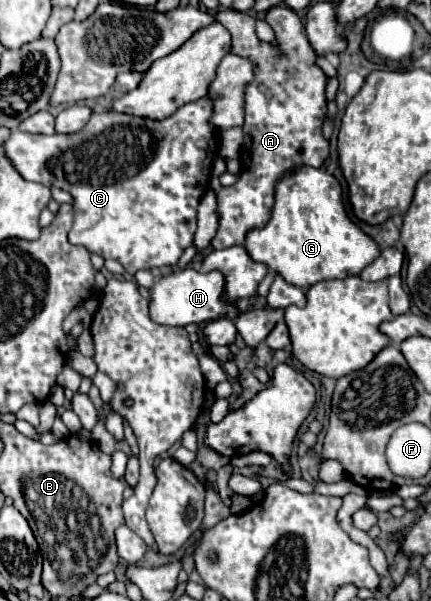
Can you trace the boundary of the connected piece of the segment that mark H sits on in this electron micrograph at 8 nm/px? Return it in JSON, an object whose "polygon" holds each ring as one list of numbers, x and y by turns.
{"polygon":[[182,269,170,275,164,275,156,285,150,289,152,301,150,301,150,319,154,319,160,325,176,325,176,327,186,327,190,323,206,323,218,317,228,317,236,319,238,317,238,307,234,301,228,301,224,297,224,287,226,279,220,271,210,271,210,273,200,273,194,269]]}

